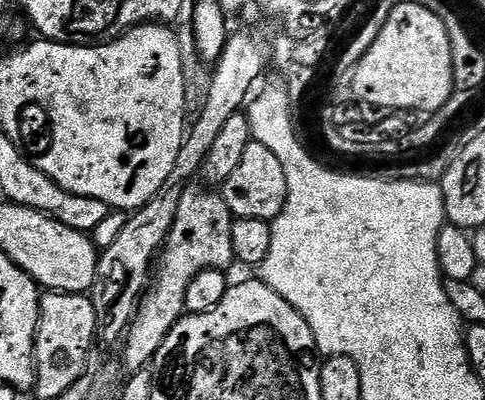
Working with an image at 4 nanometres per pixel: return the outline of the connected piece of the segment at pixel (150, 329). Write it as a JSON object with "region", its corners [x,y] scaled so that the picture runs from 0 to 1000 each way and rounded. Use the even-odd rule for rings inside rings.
{"region":[[[427,460],[410,463],[377,468],[373,510],[365,510],[365,540],[357,550],[357,570],[324,645],[315,713],[297,733],[252,858],[254,915],[262,923],[264,938],[297,923],[318,898],[324,870],[332,870],[340,840],[348,840],[353,818],[363,815],[369,798],[379,793],[377,743],[390,710],[398,710],[398,690],[425,675],[468,680],[485,655],[480,630],[485,545],[472,510],[464,510],[449,473]]]}

